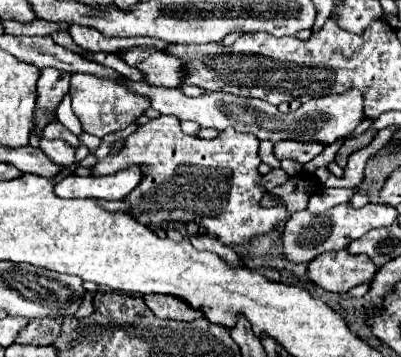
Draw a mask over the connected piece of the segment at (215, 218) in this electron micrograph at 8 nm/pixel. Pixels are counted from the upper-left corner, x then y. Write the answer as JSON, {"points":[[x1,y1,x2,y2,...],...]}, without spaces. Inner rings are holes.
{"points":[[160,116,130,134,120,154,98,160,94,174,114,174,138,164,144,170,144,178,136,190,124,198,132,206,130,214,136,216,138,222,150,226,170,220,194,220,220,242,240,246,248,244,256,234,272,232,276,222,286,216,284,206,260,206,266,190,260,188,258,148,260,140,256,140,256,136,234,132,234,128,228,128,214,140,202,140,186,136,176,116]]}

